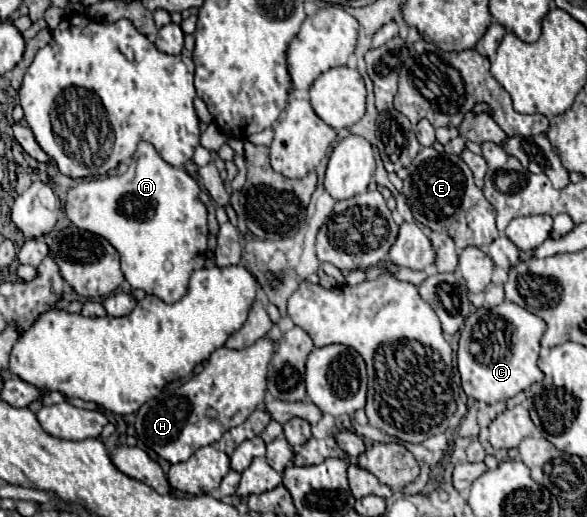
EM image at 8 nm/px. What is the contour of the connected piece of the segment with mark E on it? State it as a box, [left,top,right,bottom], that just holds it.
[407,148,499,248]

